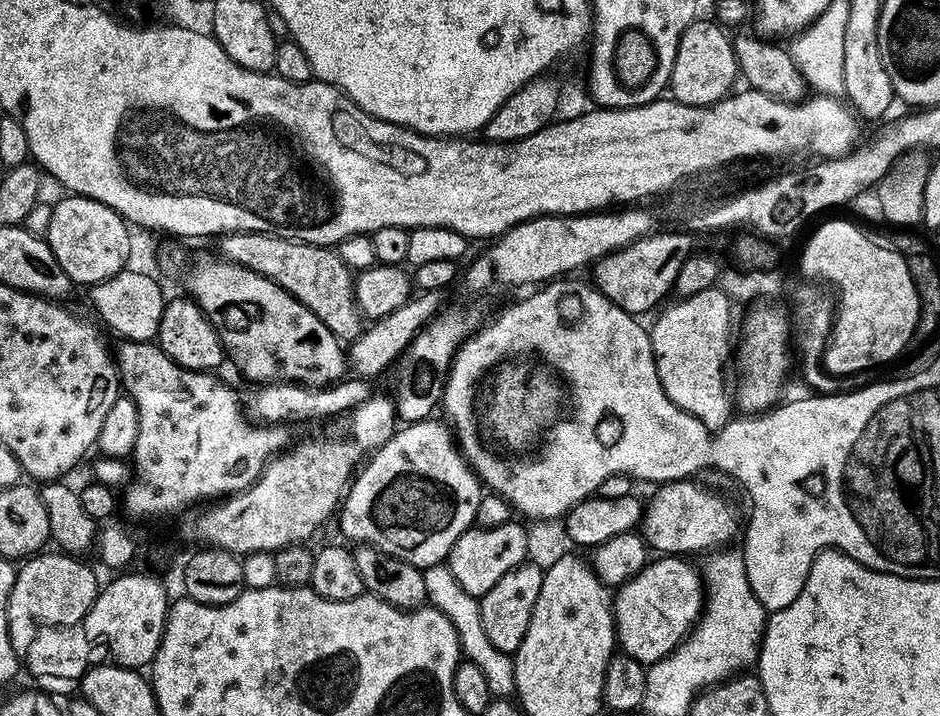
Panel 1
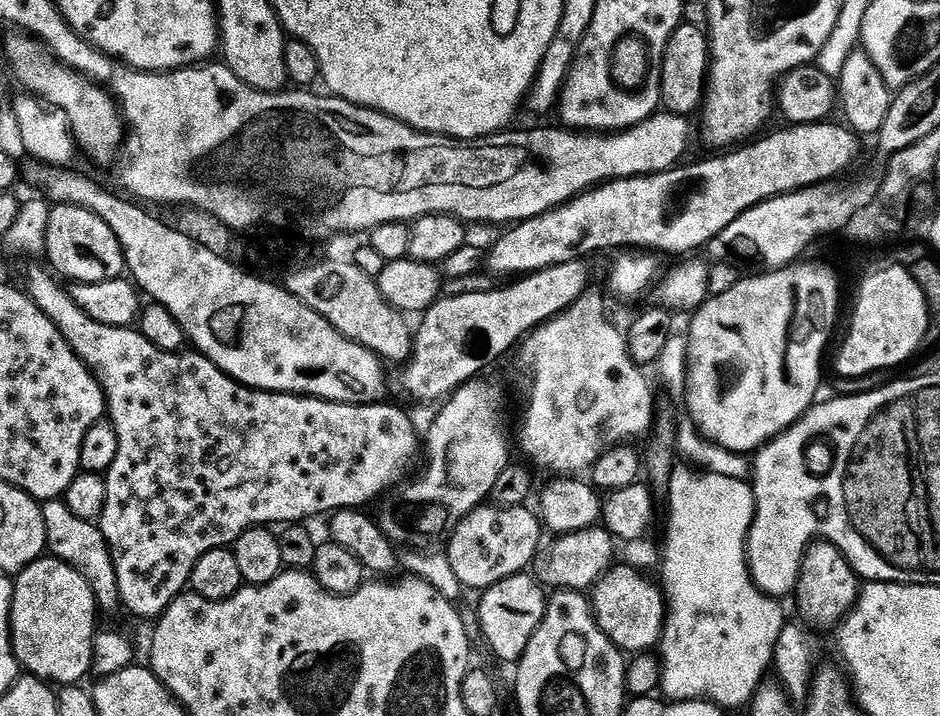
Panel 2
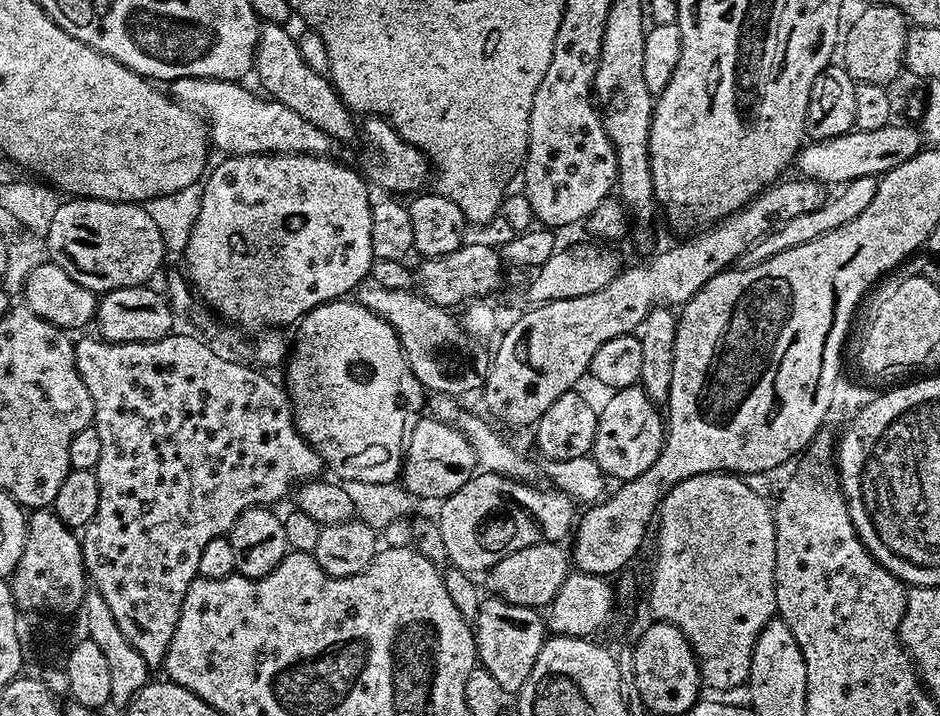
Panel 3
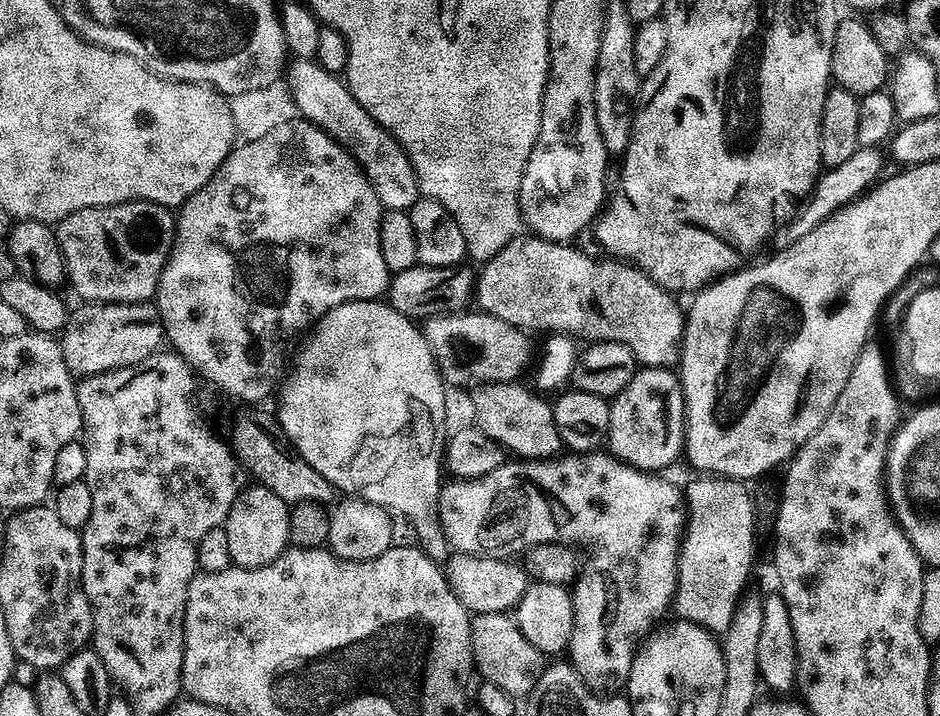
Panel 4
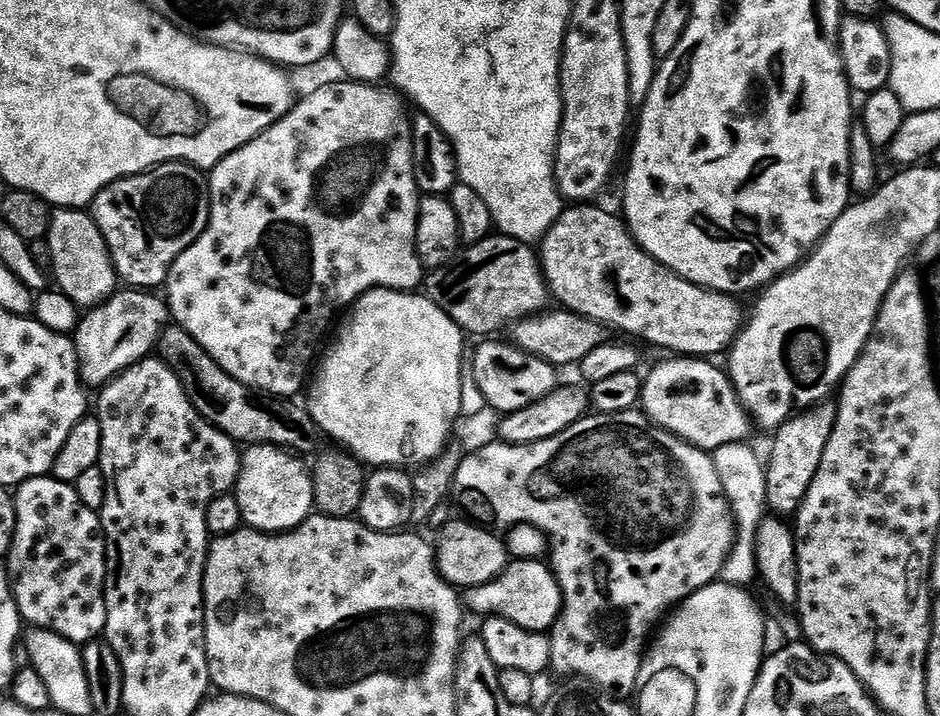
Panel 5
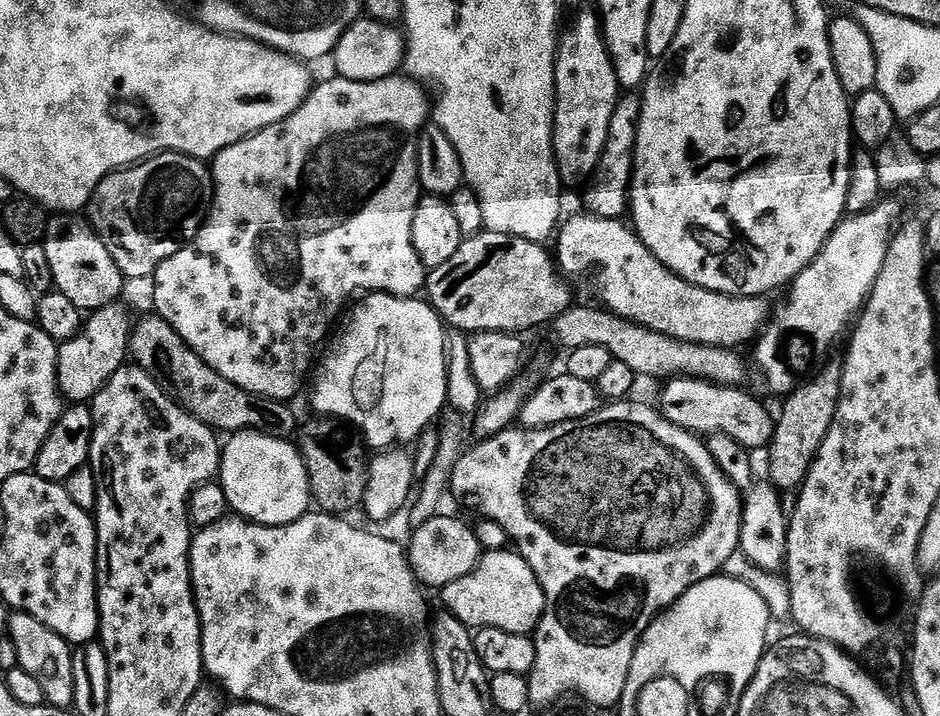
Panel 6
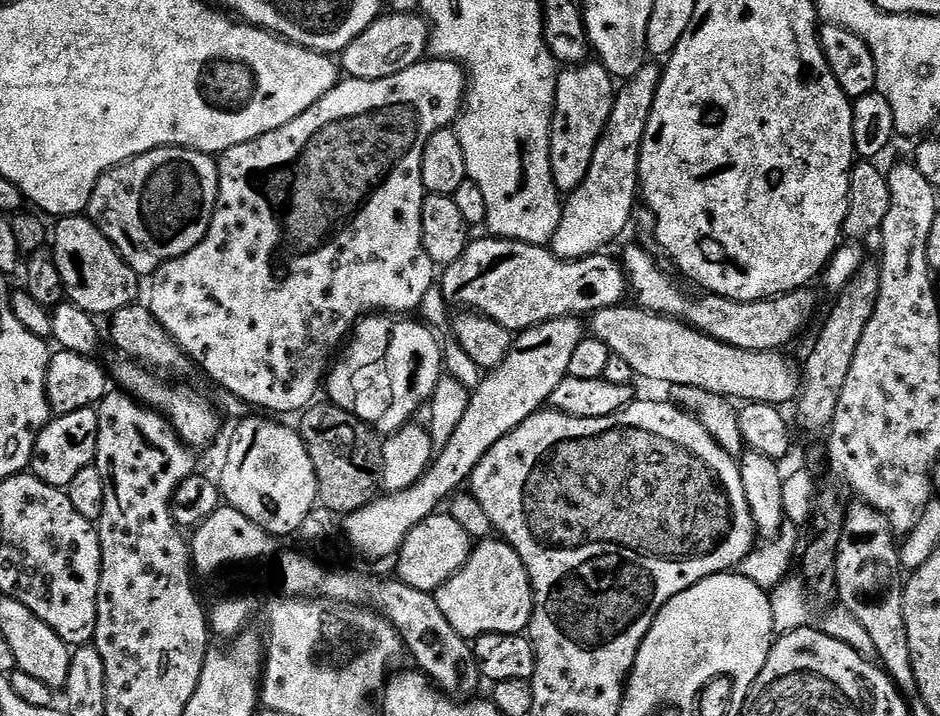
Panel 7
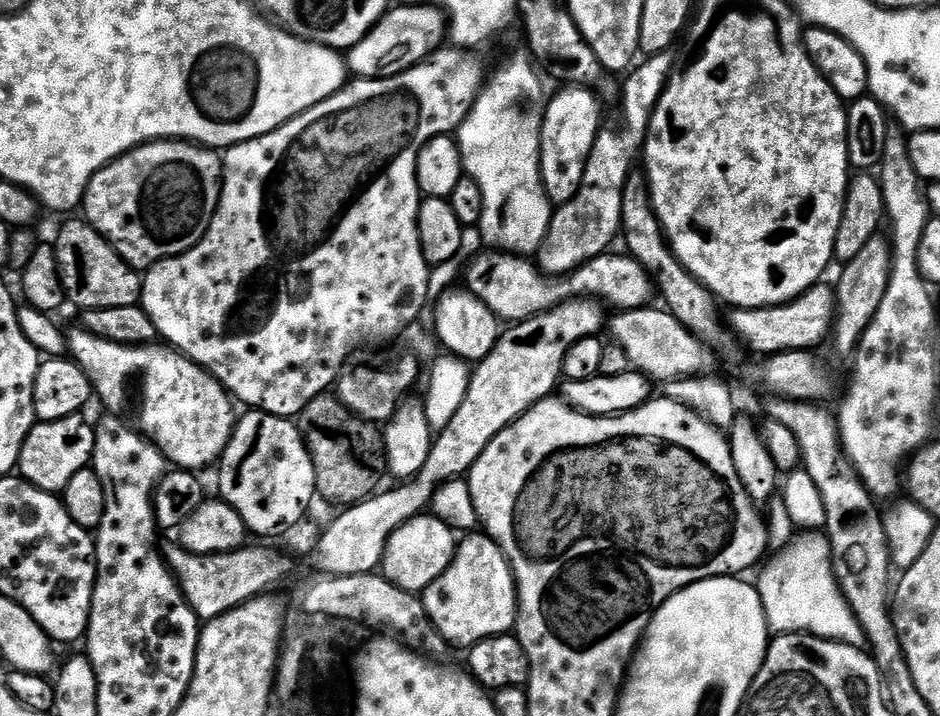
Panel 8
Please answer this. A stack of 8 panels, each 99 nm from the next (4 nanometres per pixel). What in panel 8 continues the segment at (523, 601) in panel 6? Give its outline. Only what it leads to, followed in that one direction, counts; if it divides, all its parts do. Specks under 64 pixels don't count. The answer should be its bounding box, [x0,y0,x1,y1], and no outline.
[422,534,516,650]

